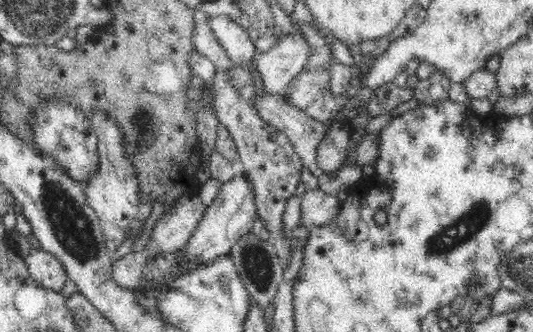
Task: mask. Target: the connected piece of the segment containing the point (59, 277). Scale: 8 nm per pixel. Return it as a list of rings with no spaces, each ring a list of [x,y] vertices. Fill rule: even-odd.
[[[42,249],[31,250],[24,258],[30,275],[38,285],[60,292],[66,283],[64,266],[51,253]]]

